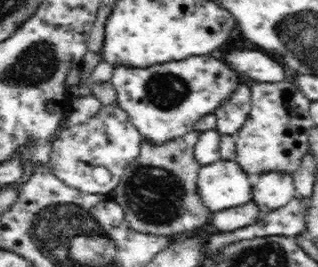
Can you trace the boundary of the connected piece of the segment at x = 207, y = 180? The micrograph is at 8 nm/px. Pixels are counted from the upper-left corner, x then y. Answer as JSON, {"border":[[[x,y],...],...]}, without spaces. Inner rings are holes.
{"border":[[[220,160],[202,166],[197,179],[197,192],[212,214],[251,201],[250,175],[235,161]]]}

